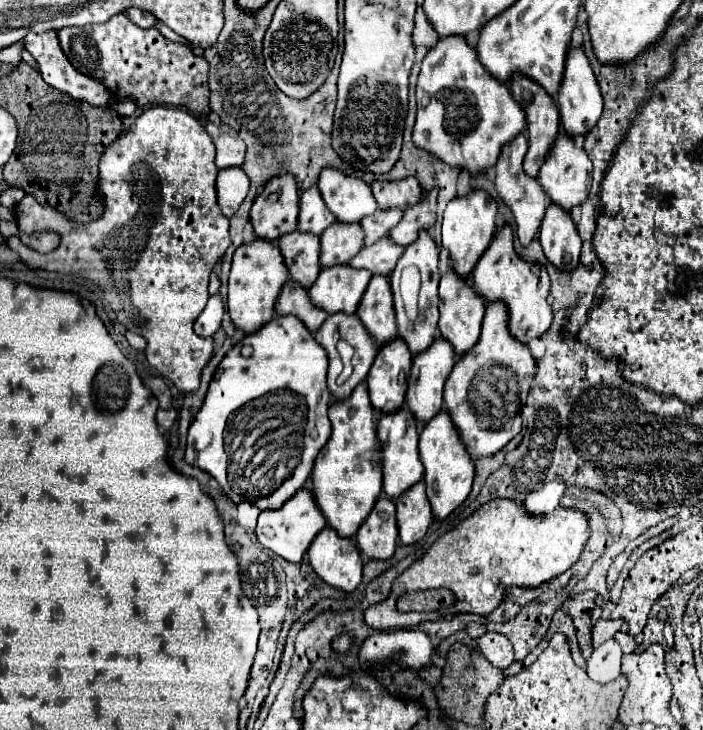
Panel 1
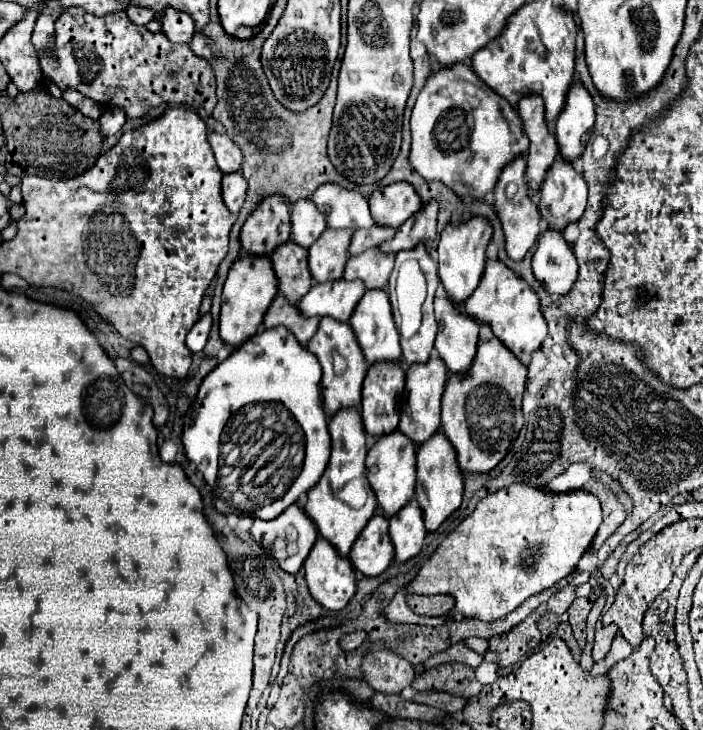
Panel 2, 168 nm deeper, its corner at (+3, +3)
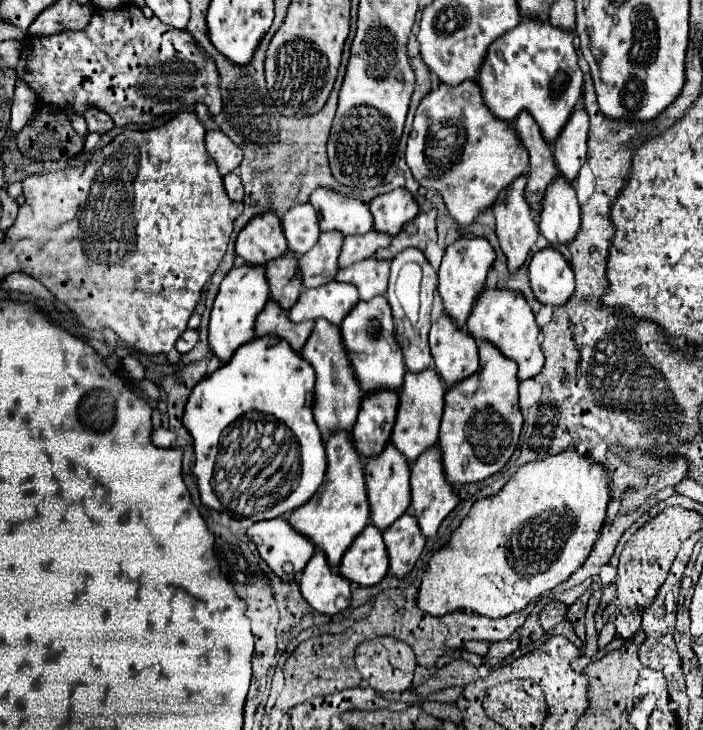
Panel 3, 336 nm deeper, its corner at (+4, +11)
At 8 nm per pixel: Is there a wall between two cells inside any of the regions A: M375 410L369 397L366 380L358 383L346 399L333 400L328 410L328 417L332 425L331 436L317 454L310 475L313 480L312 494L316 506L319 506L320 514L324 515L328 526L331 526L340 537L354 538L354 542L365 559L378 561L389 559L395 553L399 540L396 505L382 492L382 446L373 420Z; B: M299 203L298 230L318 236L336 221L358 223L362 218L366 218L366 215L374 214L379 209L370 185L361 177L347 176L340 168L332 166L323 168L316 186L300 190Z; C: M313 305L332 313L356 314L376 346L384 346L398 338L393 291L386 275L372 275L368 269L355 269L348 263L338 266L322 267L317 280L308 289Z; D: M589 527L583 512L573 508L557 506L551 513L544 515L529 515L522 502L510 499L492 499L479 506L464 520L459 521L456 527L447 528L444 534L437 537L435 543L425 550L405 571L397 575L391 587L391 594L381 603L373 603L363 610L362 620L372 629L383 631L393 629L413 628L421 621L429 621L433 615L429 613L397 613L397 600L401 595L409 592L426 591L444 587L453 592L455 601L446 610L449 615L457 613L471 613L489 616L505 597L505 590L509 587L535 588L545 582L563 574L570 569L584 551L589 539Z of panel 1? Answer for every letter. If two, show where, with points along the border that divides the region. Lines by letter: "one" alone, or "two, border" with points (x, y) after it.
A: two, border (382, 492), (376, 498), (368, 515), (358, 526), (354, 537)
B: two, border (316, 186), (322, 201), (336, 220)
C: two, border (372, 275), (356, 306), (356, 313)
D: one

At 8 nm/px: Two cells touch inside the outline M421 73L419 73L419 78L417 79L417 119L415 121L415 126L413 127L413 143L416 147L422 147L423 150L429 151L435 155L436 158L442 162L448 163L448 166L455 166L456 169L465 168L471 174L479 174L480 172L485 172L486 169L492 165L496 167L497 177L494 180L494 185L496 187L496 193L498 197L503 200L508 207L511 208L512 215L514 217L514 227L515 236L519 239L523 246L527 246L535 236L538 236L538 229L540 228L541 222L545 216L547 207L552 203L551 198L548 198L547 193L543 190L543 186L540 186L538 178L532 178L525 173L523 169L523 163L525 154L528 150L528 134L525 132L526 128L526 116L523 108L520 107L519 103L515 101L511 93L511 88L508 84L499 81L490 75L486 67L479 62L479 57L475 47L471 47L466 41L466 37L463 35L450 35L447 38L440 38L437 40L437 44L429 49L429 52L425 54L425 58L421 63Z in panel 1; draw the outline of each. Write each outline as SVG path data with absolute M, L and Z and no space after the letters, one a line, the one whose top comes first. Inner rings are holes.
M450 35L447 38L440 38L437 40L437 44L429 49L429 52L425 54L425 58L421 63L421 73L419 73L419 78L417 79L417 119L415 121L415 126L413 127L413 143L416 147L422 147L423 150L429 151L435 155L436 158L442 162L448 163L448 166L455 166L456 169L465 168L471 174L479 174L480 172L485 172L486 169L494 164L499 157L499 154L503 146L513 138L516 137L521 132L525 131L526 128L526 116L523 108L520 107L519 103L515 101L511 93L511 88L508 84L499 81L490 75L486 67L479 62L479 57L475 47L471 47L466 41L466 37L463 35Z
M521 132L512 141L502 147L499 157L494 166L497 177L494 180L496 193L508 207L511 208L514 217L515 236L523 246L527 246L535 236L545 216L547 207L552 203L547 193L540 186L538 178L532 178L525 173L523 163L528 150L528 134Z

